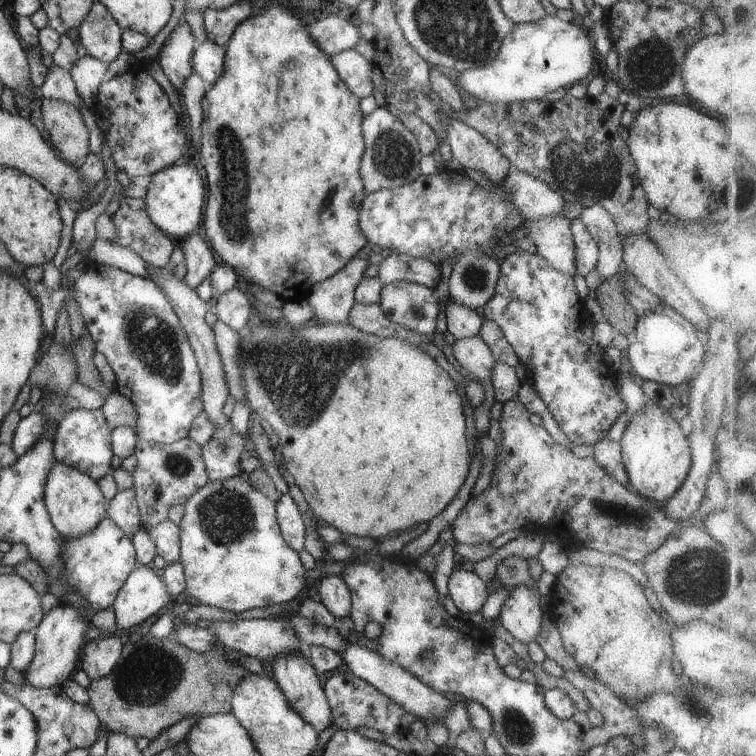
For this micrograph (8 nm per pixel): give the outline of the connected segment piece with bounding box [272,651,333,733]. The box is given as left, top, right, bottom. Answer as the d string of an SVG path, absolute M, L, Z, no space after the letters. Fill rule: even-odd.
M306 651L276 657L272 674L274 674L280 690L284 693L285 699L298 716L311 724L319 733L332 728L332 713L325 690L320 686L318 675L309 663Z

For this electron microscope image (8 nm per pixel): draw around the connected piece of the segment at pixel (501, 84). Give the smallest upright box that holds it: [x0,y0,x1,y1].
[452,15,594,103]

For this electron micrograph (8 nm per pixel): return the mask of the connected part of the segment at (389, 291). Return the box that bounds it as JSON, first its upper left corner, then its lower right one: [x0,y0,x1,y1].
[379,281,441,336]

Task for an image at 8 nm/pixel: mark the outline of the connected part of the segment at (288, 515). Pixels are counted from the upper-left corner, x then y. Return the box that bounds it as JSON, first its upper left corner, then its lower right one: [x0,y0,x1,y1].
[276,493,305,553]

